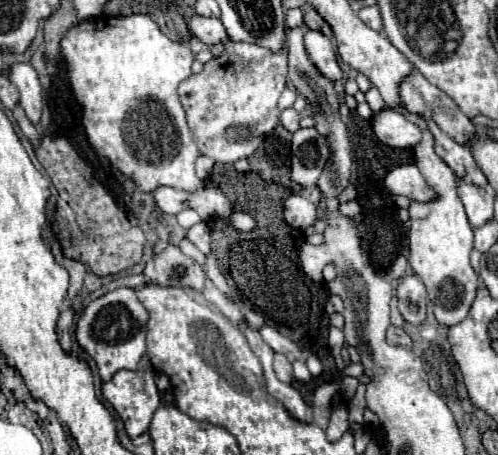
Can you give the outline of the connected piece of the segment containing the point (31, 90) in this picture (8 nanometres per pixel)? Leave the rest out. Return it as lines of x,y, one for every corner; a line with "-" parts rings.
12,64
8,68
8,80
18,88
20,106
26,110
26,116
32,120
32,124
38,124
42,112
42,86
32,64

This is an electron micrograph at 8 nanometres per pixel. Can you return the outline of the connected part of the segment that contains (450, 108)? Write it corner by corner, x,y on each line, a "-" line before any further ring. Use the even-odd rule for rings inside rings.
416,68
400,82
398,96
402,106
420,116
430,116
444,132
454,136
460,144
466,144
466,138
478,132
478,126
474,126
462,110
446,96
440,88
430,84

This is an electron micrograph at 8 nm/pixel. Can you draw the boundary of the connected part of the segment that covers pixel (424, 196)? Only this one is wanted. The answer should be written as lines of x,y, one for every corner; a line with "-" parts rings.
398,166
390,170
384,178
384,186
394,194
394,196
408,196
410,200
416,202
430,202
438,198
438,192
426,184
422,172
414,166

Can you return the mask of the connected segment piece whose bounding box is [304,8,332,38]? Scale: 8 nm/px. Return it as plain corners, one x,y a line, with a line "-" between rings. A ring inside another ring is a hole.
308,8
308,10
304,12
304,24
306,24
310,30
318,30
318,32
322,32
324,36
332,38
330,26
324,22
324,18
322,18
314,8

